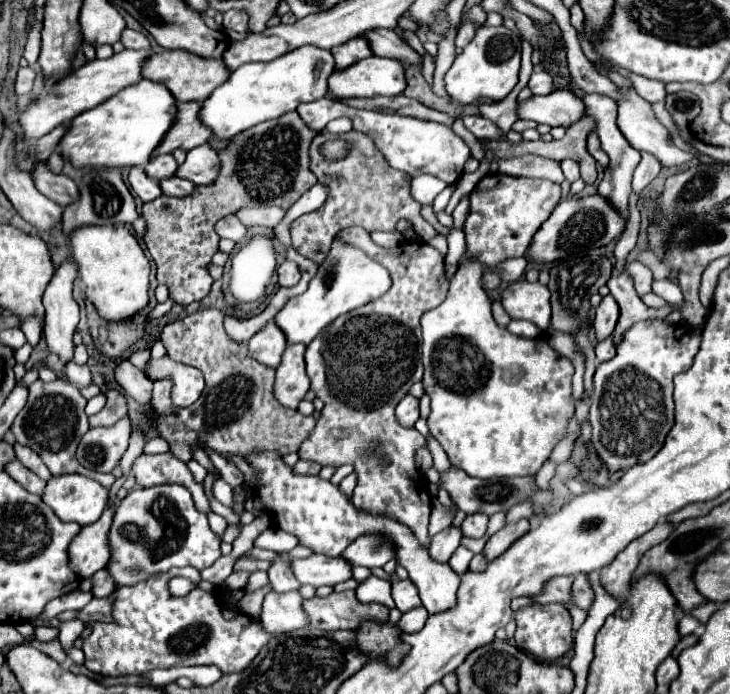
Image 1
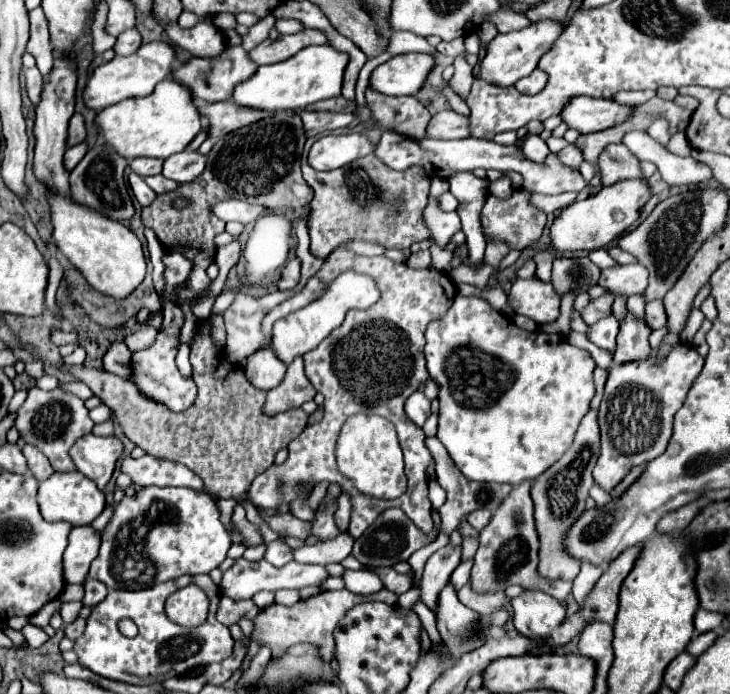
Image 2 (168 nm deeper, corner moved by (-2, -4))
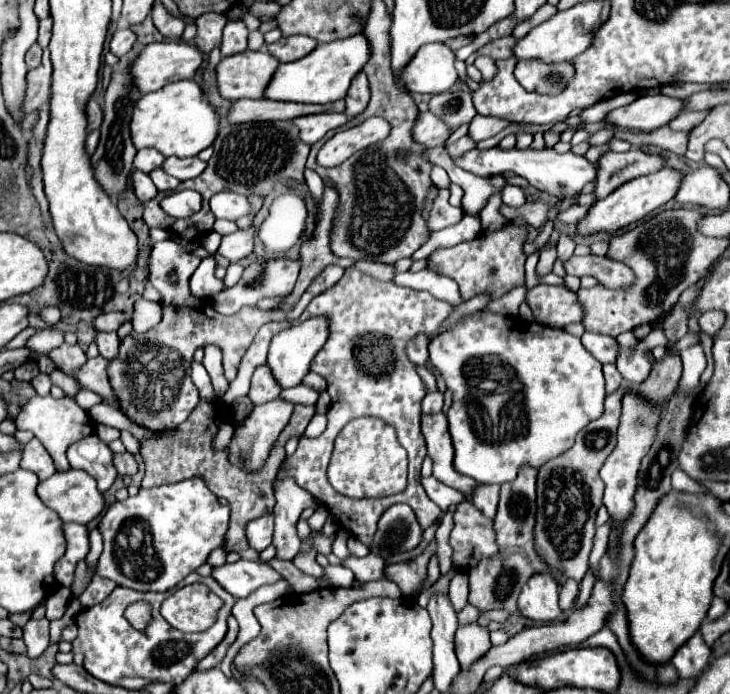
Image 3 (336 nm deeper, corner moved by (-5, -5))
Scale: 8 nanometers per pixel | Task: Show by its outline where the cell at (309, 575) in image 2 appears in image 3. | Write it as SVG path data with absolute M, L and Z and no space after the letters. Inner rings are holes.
M249 560L215 566L211 576L235 598L245 598L259 586L273 584L281 578L279 574L275 574L271 566L261 562L249 562Z

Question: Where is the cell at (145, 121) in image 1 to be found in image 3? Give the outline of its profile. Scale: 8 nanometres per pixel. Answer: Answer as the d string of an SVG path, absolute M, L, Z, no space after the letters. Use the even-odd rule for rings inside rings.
M179 80L161 88L159 92L143 94L133 112L131 136L139 150L157 148L165 156L189 158L209 148L219 132L217 108L205 100L203 90L195 80Z

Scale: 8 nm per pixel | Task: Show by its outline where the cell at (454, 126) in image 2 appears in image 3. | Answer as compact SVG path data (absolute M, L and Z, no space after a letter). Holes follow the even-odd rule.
M421 112L415 120L415 126L413 126L411 134L413 134L415 142L419 142L423 146L443 146L445 140L449 138L451 130L435 114Z

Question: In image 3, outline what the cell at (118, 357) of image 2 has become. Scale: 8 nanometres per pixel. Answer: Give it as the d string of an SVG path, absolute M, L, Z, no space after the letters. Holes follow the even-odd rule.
M95 332L93 342L97 344L99 354L103 358L107 358L107 360L111 360L111 358L117 356L117 350L119 350L119 344L121 344L117 332Z

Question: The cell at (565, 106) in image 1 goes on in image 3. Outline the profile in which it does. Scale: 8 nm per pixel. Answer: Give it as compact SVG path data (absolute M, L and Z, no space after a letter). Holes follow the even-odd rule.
M647 94L639 96L629 106L613 110L605 120L611 124L617 124L621 128L639 130L639 132L651 132L661 126L667 126L671 120L681 116L685 112L685 100L683 98L671 98L663 94Z

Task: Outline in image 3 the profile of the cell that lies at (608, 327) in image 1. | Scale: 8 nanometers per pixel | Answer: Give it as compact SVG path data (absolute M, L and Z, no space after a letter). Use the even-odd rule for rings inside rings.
M585 332L581 336L581 342L583 346L587 348L587 352L599 360L601 364L609 364L609 362L615 362L617 358L617 352L619 352L619 344L613 336L605 336L605 334L591 334L591 332Z

